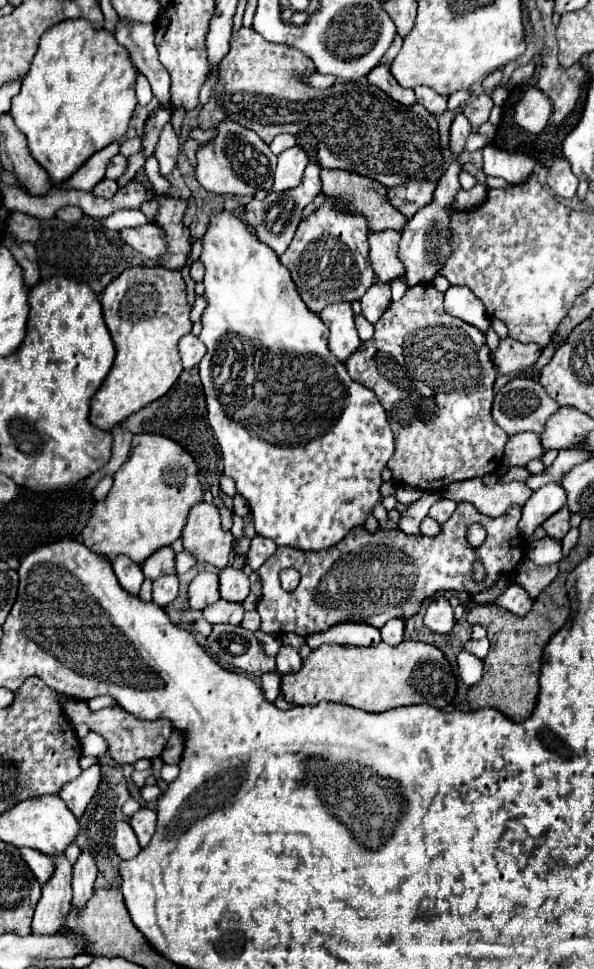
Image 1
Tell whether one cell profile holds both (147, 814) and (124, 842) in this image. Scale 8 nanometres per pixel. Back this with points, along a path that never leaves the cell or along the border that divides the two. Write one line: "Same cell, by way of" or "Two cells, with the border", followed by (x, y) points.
Two cells, with the border (128, 819), (129, 823), (131, 824), (132, 830), (135, 832), (135, 835), (137, 835), (139, 845), (142, 848)

